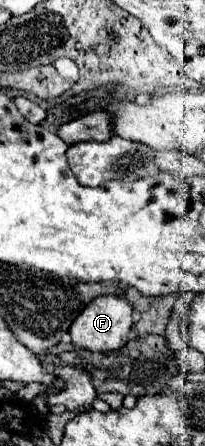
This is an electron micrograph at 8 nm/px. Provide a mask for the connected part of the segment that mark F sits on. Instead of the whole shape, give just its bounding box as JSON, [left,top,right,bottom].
[70,296,134,352]

